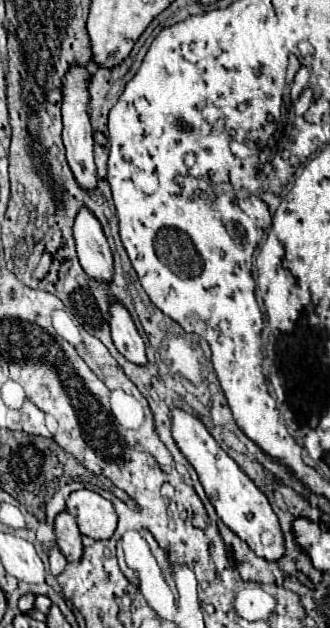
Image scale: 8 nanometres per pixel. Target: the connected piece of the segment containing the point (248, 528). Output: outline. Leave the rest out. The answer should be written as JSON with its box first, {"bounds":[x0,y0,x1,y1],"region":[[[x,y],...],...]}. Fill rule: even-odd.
{"bounds":[172,409,284,561],"region":[[[182,409],[172,411],[172,437],[178,445],[178,449],[184,453],[184,457],[190,461],[190,465],[196,469],[198,479],[214,505],[218,517],[228,525],[248,547],[266,561],[280,561],[284,557],[284,535],[278,523],[276,513],[272,511],[266,495],[254,485],[254,481],[230,459],[222,447],[214,441],[214,437],[208,433],[204,423]]]}

